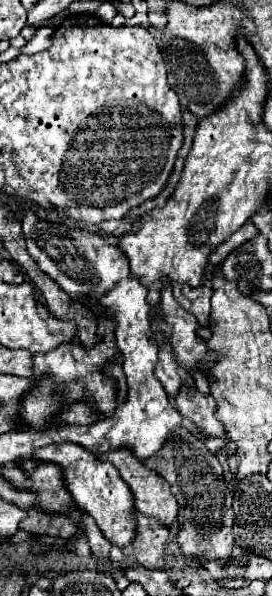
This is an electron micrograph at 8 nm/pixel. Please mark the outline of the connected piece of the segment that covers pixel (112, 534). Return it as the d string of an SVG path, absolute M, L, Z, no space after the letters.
M51 443L47 447L39 447L37 451L33 451L33 457L41 463L55 463L61 467L67 491L71 493L75 503L95 519L97 527L109 543L123 549L133 541L135 519L131 507L131 491L127 491L127 483L123 483L119 471L115 471L111 463L99 461L95 455L91 455L91 451L75 443Z

